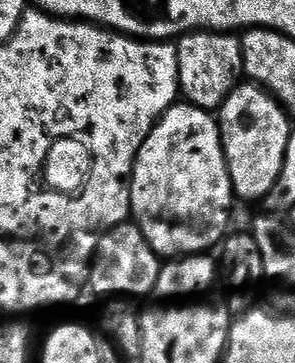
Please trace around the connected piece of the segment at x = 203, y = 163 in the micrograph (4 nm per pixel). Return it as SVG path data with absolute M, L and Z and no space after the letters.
M188 102L174 104L161 115L137 155L131 180L132 219L158 256L184 258L208 253L226 239L233 202L231 174L214 113Z

